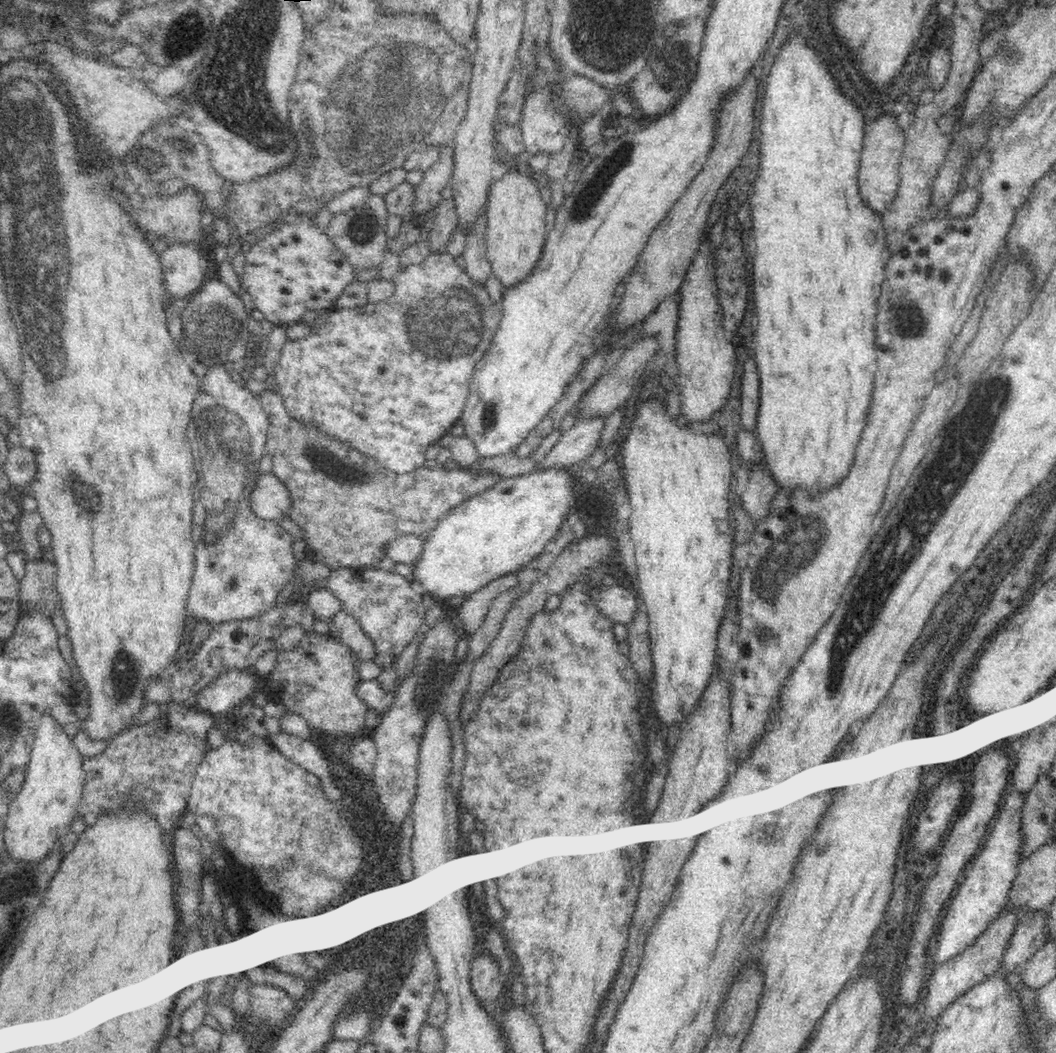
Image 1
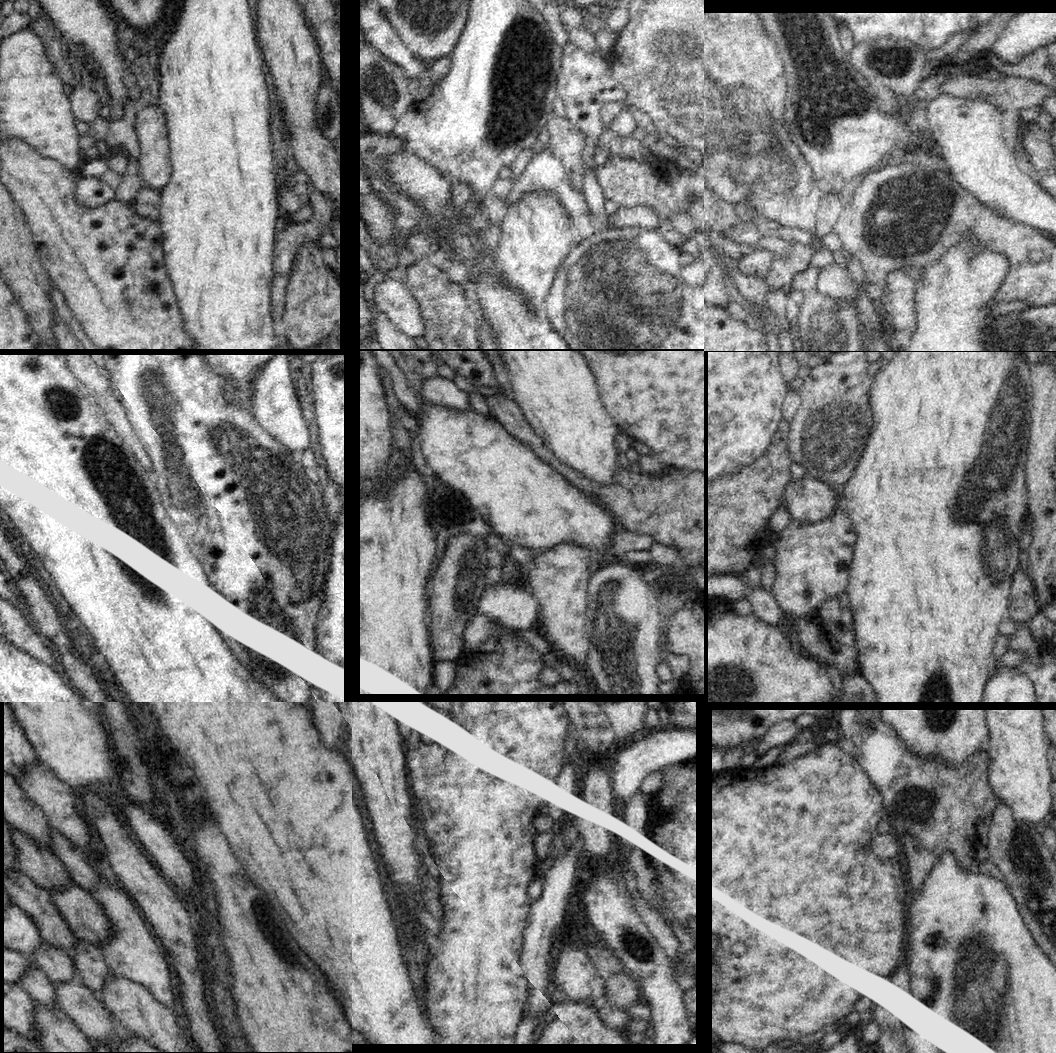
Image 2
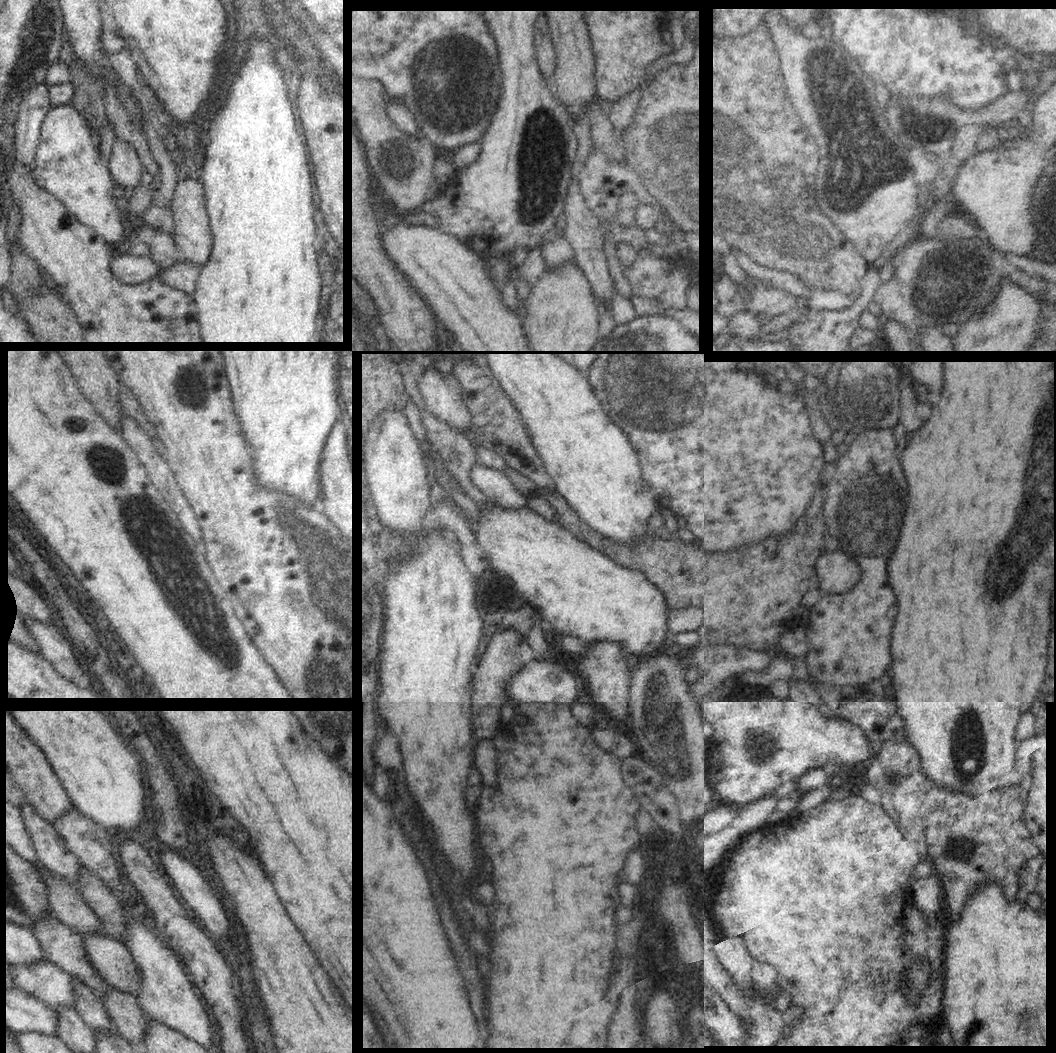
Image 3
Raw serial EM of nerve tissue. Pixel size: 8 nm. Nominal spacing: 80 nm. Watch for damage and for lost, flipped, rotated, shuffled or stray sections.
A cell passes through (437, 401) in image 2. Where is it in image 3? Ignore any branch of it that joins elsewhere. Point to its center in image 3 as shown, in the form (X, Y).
(499, 488)

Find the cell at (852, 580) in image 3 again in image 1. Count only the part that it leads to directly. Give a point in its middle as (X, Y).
(269, 501)

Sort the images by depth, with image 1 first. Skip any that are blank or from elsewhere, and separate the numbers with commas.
1, 3, 2

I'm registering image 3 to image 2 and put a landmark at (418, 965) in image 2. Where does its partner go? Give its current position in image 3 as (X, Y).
(485, 1013)

